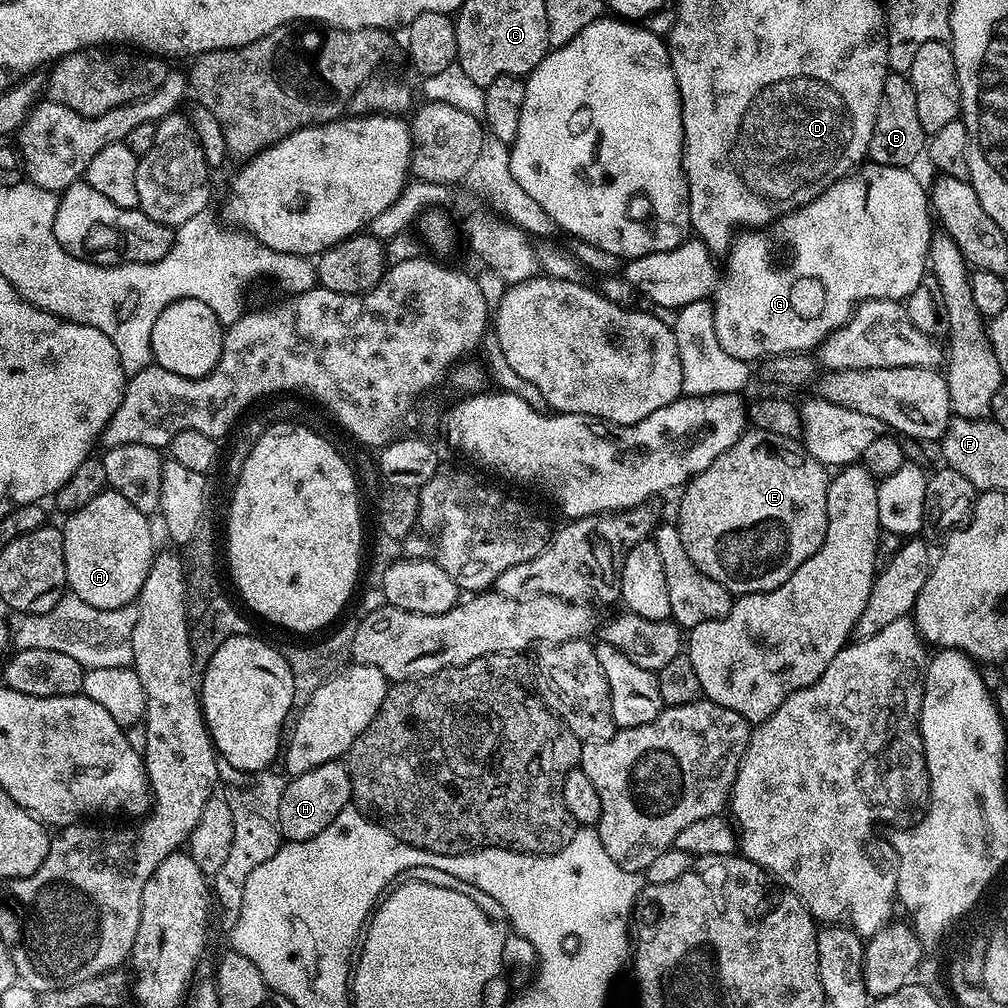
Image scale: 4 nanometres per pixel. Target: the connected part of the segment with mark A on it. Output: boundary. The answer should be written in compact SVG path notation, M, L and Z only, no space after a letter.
M105 490L65 520L64 557L71 595L98 610L114 610L133 603L140 595L142 582L146 582L146 574L150 574L154 555L149 517L130 506L122 494Z

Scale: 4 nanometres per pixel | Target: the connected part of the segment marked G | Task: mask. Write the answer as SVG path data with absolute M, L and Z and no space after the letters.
M871 162L857 167L849 172L847 176L843 176L838 182L834 182L834 186L830 186L818 199L812 200L804 205L803 208L795 209L759 230L741 231L733 239L732 247L726 253L728 270L720 278L718 278L717 268L712 264L712 260L714 260L713 253L698 238L690 238L672 251L633 257L623 265L622 275L639 295L645 295L650 301L662 308L679 310L682 306L689 305L690 302L711 298L715 310L714 330L718 337L718 342L721 343L722 350L725 350L726 354L729 354L732 358L738 358L739 361L748 363L760 362L767 357L781 356L787 352L811 353L820 347L820 343L829 334L836 328L843 326L851 318L853 308L857 304L861 304L863 300L903 301L922 282L922 278L926 275L926 269L929 267L928 247L934 235L934 217L930 211L929 193L926 191L925 185L924 188L920 185L920 180L914 173L915 171L906 168L882 166Z

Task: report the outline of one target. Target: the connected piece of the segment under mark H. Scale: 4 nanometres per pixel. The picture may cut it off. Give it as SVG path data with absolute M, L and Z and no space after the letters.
M331 760L322 766L314 766L314 770L306 770L306 774L291 777L285 786L278 817L281 837L291 842L309 840L322 834L322 830L326 830L326 826L330 826L330 822L334 822L334 818L349 807L351 798L352 782L348 765L340 760Z

